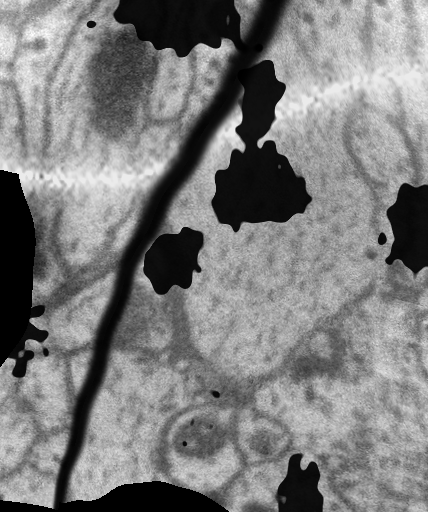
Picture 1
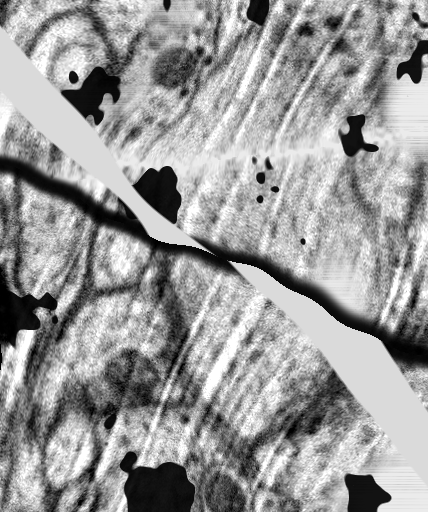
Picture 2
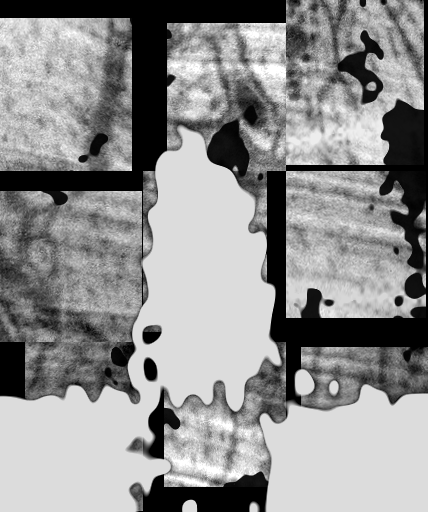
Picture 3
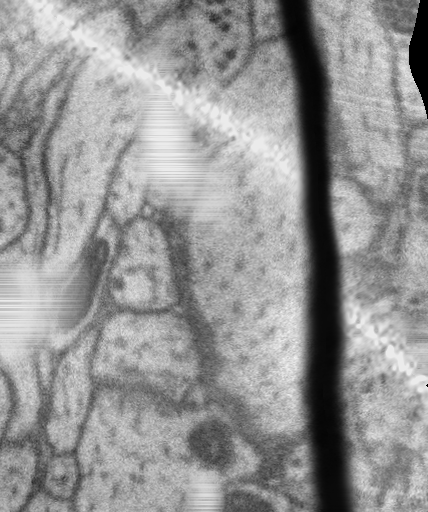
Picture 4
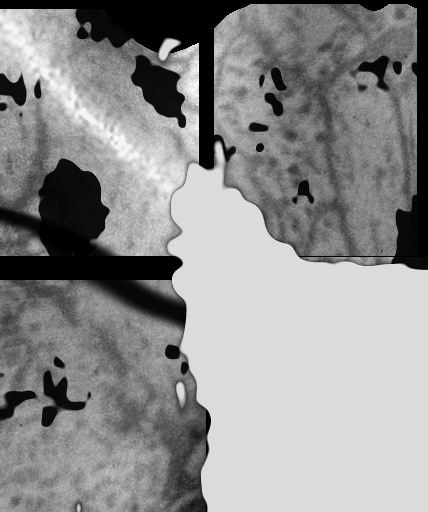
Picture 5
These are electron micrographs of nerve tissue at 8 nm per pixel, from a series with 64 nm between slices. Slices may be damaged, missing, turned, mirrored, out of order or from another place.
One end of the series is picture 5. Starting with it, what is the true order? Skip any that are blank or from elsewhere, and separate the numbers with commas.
5, 4, 3, 2, 1

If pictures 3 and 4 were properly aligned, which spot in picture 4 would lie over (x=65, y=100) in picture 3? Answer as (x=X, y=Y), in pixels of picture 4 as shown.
(x=229, y=317)

